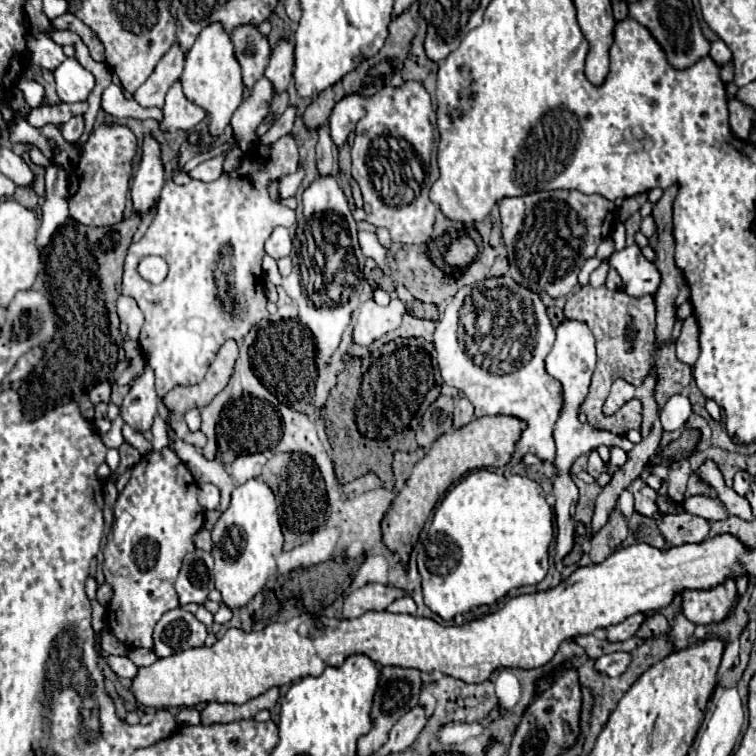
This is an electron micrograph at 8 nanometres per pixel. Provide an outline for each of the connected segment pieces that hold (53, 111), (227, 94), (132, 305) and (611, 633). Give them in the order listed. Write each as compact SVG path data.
M79 101L79 103L59 103L59 105L43 105L37 109L31 109L31 113L27 115L29 125L33 127L43 127L47 123L67 123L67 119L71 119L71 115L83 115L87 111L87 103Z
M213 23L211 27L205 27L199 33L195 45L187 53L185 69L181 75L181 85L183 85L185 97L191 103L195 103L207 111L207 119L209 119L207 133L213 139L221 137L225 127L231 121L231 115L243 101L243 83L241 83L241 67L233 55L231 35L229 35L229 31L223 31L223 27L219 27L219 23Z
M121 295L117 299L117 315L127 325L127 337L137 339L139 331L141 331L141 325L143 325L143 313L137 307L135 299L131 299L127 295Z
M635 613L635 615L627 617L623 623L607 627L607 639L609 641L627 641L637 633L637 629L641 627L643 621L645 621L643 613Z

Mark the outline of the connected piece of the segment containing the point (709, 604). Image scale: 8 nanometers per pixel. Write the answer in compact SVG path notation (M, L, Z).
M727 581L715 591L683 591L683 615L695 625L721 623L737 601L735 581Z

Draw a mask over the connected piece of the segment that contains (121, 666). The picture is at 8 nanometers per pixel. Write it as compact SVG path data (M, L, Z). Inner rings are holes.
M107 655L107 663L109 663L109 667L113 669L115 675L119 675L119 677L127 677L127 679L133 679L133 677L135 677L137 667L133 665L133 661L129 661L129 657Z

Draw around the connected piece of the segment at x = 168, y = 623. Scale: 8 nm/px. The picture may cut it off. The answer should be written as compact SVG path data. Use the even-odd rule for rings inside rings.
M171 609L167 611L153 629L153 653L157 657L167 657L185 649L201 647L205 645L207 629L201 621L195 619L195 615L183 611L183 609Z

